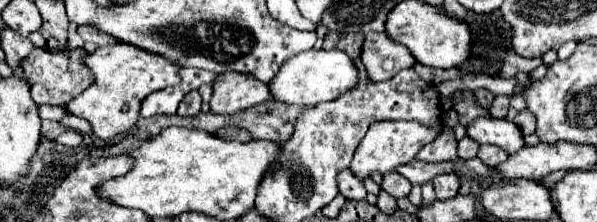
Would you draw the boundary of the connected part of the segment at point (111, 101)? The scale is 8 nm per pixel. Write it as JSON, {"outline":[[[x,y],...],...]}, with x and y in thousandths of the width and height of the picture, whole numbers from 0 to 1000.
{"outline":[[[208,189],[171,207],[161,234],[147,243],[141,279],[147,279],[147,306],[157,324],[161,360],[147,405],[141,405],[117,468],[111,468],[111,495],[124,523],[144,532],[157,568],[157,604],[174,631],[184,631],[228,559],[235,523],[235,468],[248,423],[278,387],[302,378],[305,306],[295,297],[295,279]]]}

